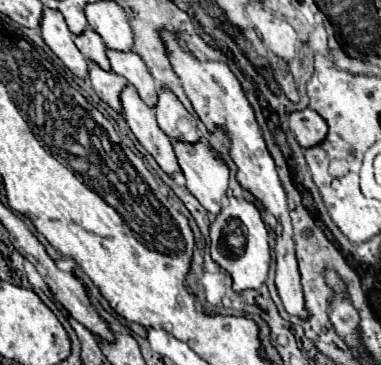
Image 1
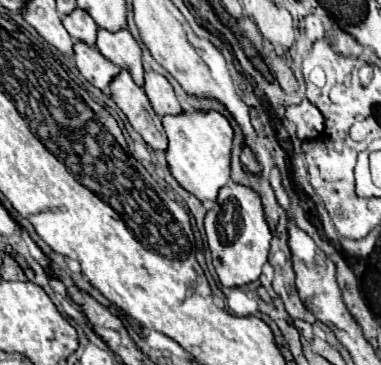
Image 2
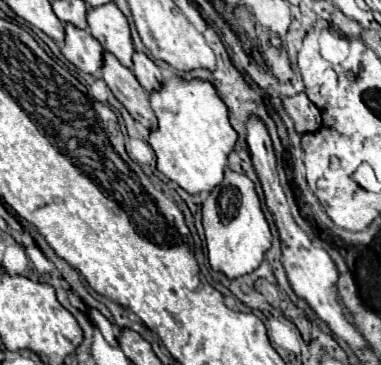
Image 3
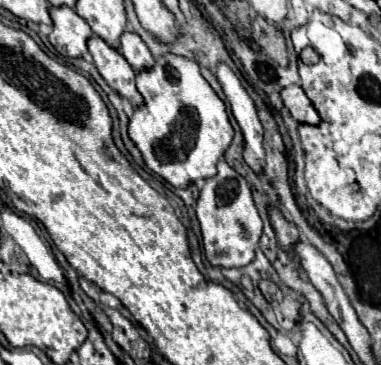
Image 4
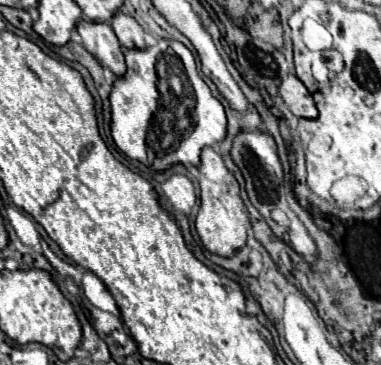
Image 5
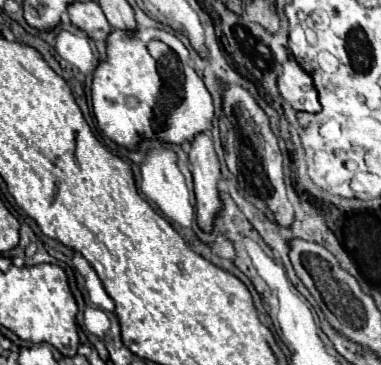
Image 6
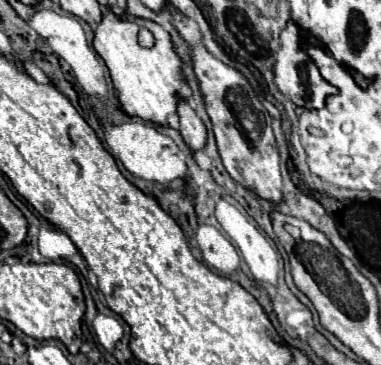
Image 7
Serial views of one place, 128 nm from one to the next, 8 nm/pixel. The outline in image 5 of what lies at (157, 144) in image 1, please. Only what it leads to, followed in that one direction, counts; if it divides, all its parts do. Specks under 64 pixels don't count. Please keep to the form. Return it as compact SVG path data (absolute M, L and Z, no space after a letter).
M82 20L78 24L78 34L82 38L84 48L102 64L106 66L116 78L124 76L126 62L122 46L110 28L110 24L94 24L88 20Z

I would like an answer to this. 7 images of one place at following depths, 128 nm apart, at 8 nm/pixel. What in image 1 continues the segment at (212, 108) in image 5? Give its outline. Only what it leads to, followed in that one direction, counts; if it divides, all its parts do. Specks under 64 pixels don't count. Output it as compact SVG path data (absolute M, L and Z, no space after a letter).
M174 142L178 164L184 172L186 186L192 196L214 216L220 214L222 198L228 190L228 168L214 158L214 152L204 142L186 144Z

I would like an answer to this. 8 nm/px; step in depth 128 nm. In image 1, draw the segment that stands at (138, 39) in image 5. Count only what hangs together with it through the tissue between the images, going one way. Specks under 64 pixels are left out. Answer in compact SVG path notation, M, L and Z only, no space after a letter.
M166 88L160 90L158 94L158 104L156 104L156 118L158 126L162 132L172 140L180 142L190 142L196 144L200 140L196 120L194 116L180 104L180 100Z

